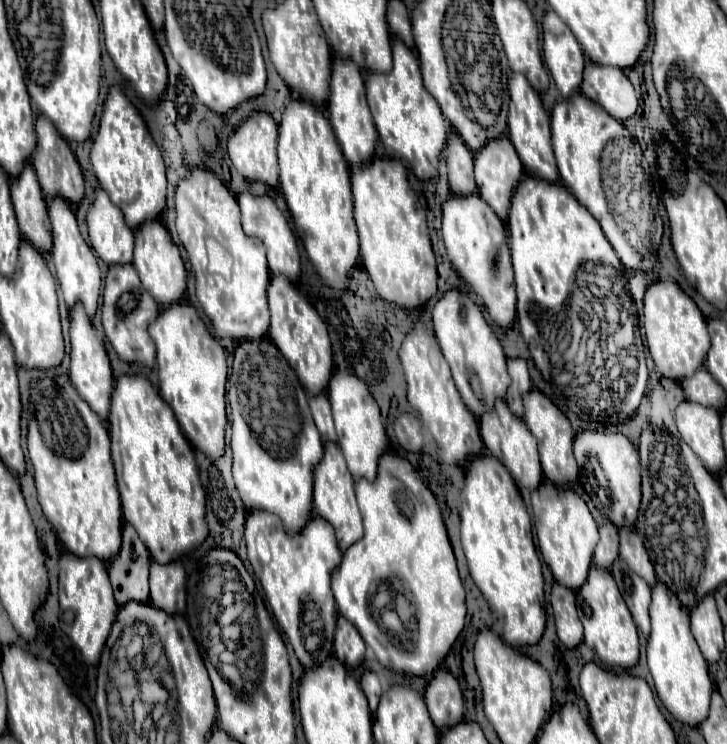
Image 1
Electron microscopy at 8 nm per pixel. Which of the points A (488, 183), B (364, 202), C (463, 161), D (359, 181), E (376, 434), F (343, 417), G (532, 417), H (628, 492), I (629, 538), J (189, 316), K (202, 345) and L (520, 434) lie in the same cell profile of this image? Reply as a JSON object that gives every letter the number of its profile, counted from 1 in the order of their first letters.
{"A":1,"B":2,"C":3,"D":2,"E":4,"F":4,"G":5,"H":6,"I":7,"J":8,"K":8,"L":9}

